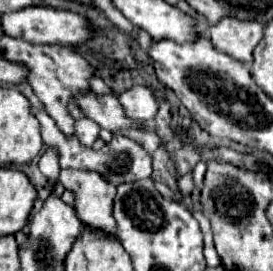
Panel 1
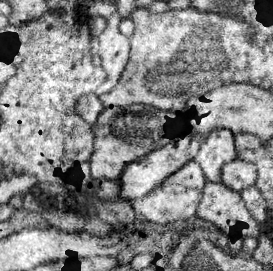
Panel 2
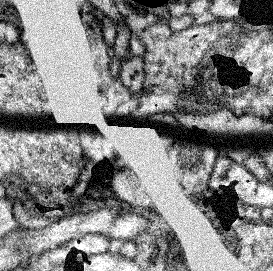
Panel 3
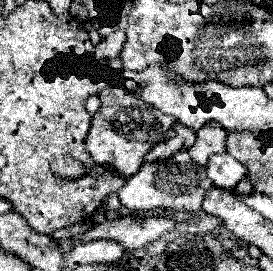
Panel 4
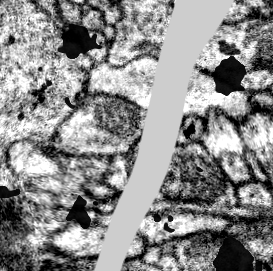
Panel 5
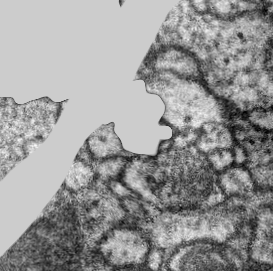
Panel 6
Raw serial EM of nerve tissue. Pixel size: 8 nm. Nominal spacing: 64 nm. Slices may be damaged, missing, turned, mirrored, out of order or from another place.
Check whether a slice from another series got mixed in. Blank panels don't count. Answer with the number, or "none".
1

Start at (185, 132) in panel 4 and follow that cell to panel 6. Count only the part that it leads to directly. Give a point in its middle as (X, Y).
(186, 138)

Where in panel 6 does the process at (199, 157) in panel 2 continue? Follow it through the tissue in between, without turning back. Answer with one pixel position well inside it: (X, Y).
(214, 139)

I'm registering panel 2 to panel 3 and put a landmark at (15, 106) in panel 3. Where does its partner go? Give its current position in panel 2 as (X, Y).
(41, 65)

